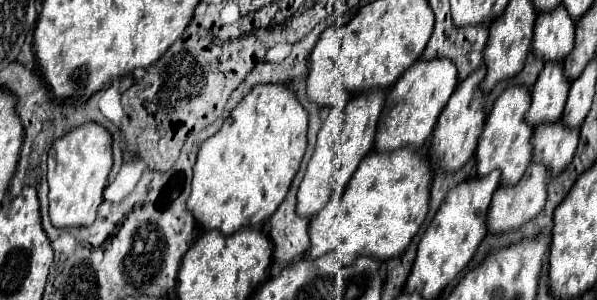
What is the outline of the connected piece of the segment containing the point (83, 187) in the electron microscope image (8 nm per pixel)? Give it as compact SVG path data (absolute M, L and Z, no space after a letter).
M83 123L59 137L47 155L49 181L49 217L55 227L81 227L95 221L97 207L103 201L103 189L111 171L111 133L99 123Z

